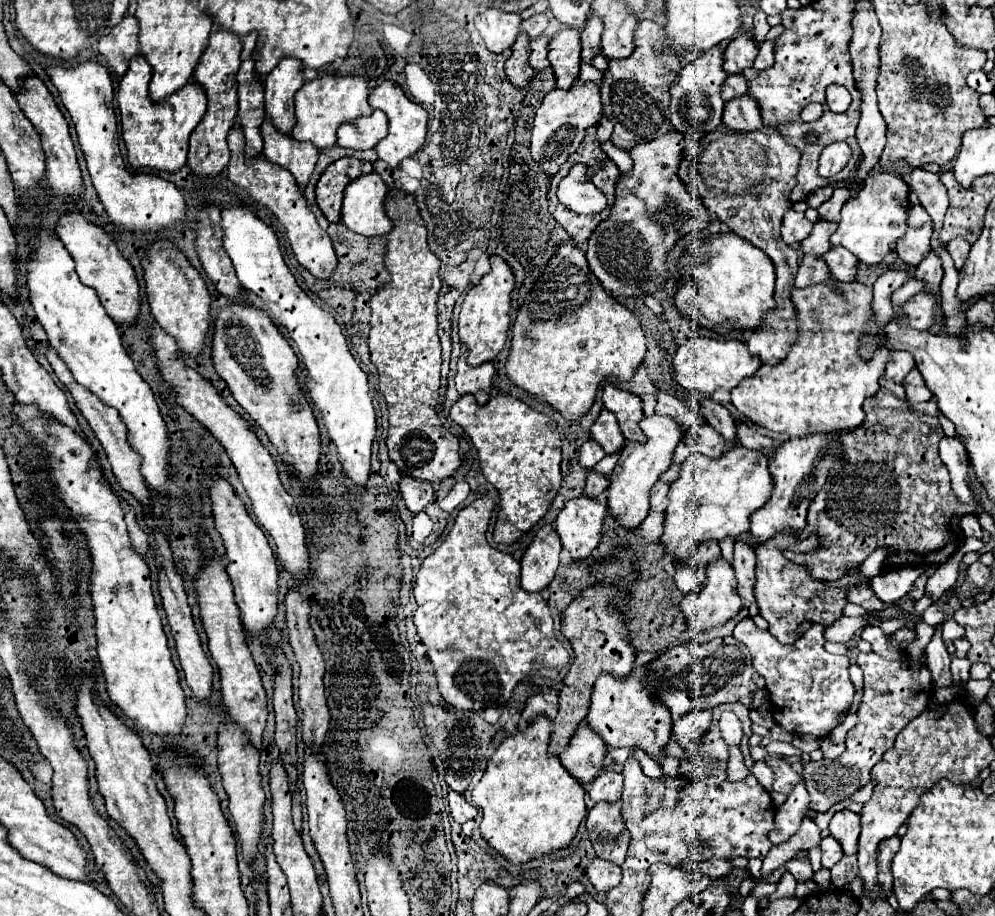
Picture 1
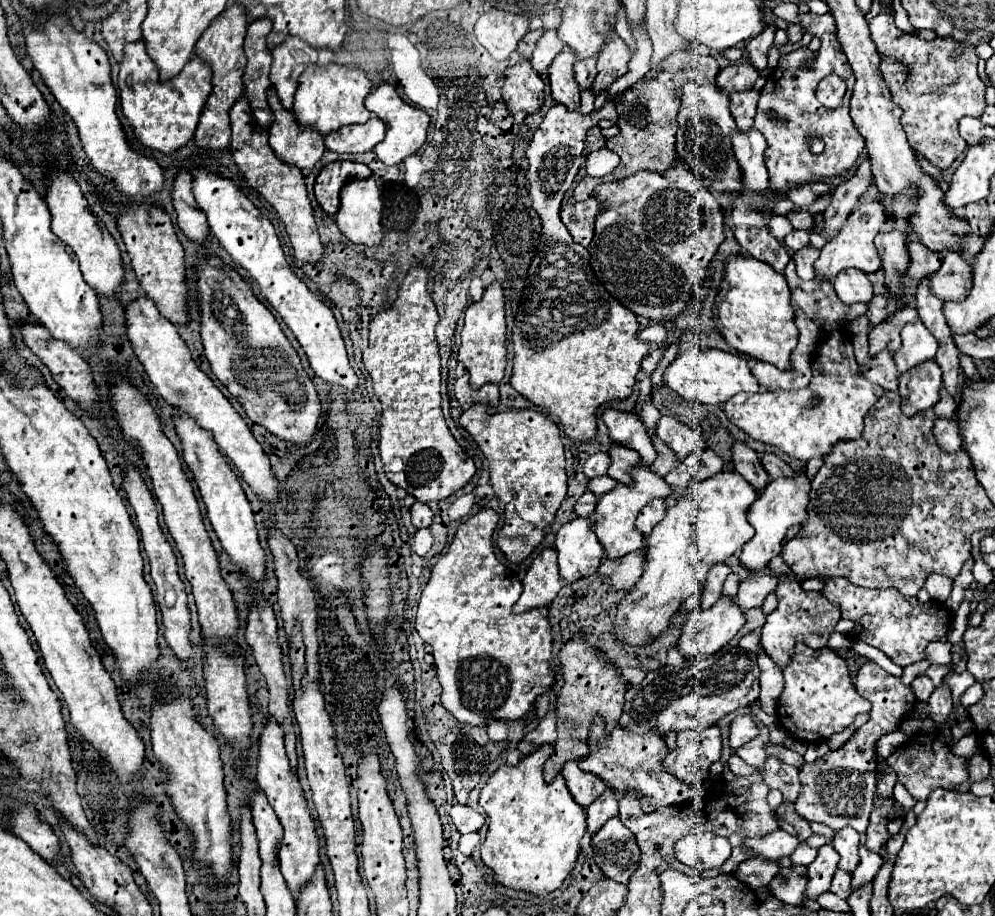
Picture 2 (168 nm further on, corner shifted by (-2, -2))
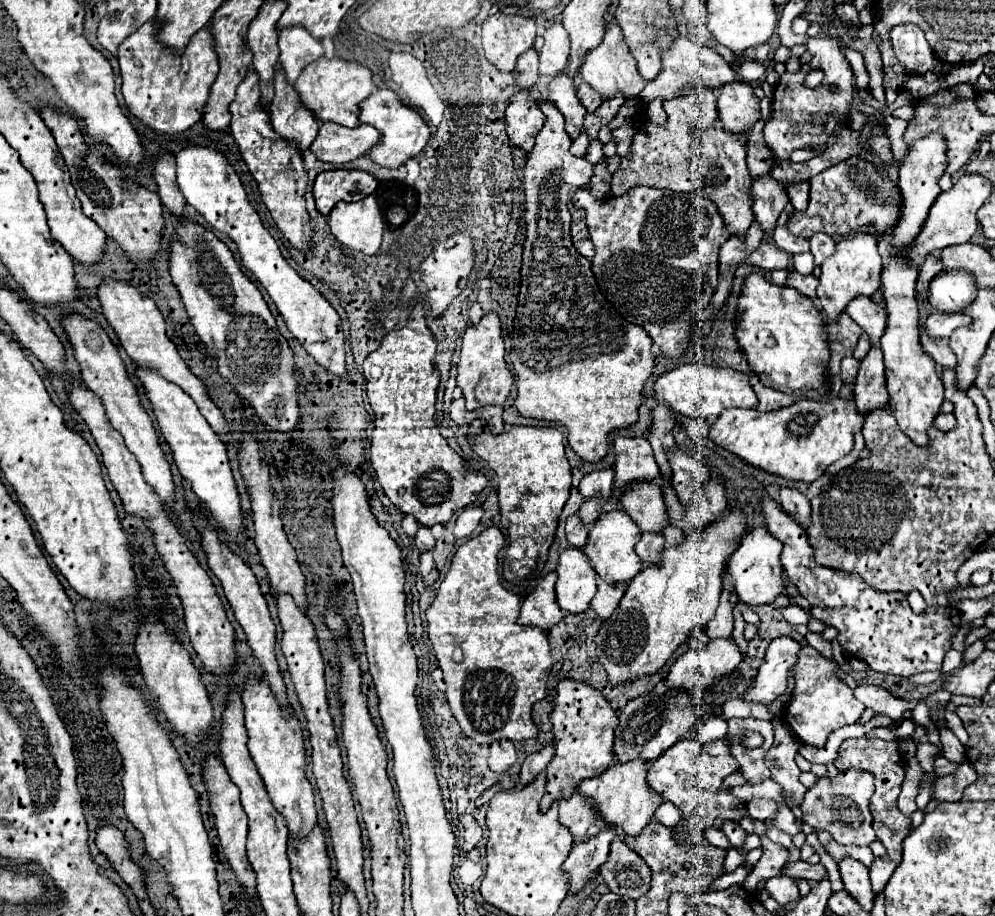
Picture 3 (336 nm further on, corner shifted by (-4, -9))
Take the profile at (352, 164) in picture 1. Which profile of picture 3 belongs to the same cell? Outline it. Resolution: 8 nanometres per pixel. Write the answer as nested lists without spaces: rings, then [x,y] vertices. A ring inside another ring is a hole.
[[[324,171],[314,181],[316,209],[326,217],[338,201],[360,201],[362,197],[374,193],[376,187],[378,181],[366,171]]]

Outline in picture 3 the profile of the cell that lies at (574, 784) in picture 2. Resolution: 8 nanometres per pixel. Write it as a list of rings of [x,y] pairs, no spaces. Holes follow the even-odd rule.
[[[578,789],[570,797],[560,799],[558,805],[560,823],[572,831],[574,839],[592,837],[604,827],[604,821],[600,821],[596,811],[592,811],[592,805],[588,805],[588,797],[580,797]]]

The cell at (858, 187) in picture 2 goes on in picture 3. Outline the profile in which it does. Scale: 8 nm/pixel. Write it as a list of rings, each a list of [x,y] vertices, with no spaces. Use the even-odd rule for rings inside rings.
[[[816,233],[810,237],[810,251],[814,255],[814,263],[820,265],[826,257],[834,253],[834,239],[828,237],[828,233]]]

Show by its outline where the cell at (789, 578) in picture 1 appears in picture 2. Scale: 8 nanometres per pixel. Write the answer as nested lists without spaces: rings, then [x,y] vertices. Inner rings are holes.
[[[780,578],[776,594],[778,608],[768,614],[766,624],[762,626],[762,648],[770,660],[780,670],[784,670],[790,664],[796,642],[804,642],[810,648],[824,648],[828,644],[828,634],[834,632],[834,626],[840,620],[840,614],[836,606],[830,606],[830,602],[826,602],[826,598],[818,598],[818,592],[804,592],[800,588],[800,582],[790,578]]]

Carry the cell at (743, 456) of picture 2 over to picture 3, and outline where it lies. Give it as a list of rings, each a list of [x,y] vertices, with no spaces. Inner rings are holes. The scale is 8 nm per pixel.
[[[768,491],[762,493],[760,501],[768,531],[784,543],[780,561],[788,579],[810,601],[812,615],[838,629],[838,643],[844,651],[866,661],[874,671],[888,675],[908,677],[942,669],[944,655],[952,647],[952,637],[960,631],[960,611],[954,605],[928,607],[924,613],[916,615],[904,593],[882,593],[868,587],[856,575],[818,565],[806,531],[792,519],[792,515],[788,515],[782,505],[768,495]]]

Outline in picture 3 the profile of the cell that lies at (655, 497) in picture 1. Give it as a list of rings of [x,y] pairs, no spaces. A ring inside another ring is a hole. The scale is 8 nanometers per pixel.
[[[648,531],[648,533],[642,533],[640,541],[636,543],[636,553],[642,557],[644,563],[658,563],[662,547],[664,547],[664,533]]]

